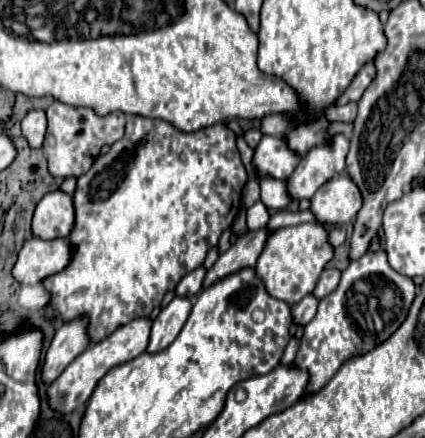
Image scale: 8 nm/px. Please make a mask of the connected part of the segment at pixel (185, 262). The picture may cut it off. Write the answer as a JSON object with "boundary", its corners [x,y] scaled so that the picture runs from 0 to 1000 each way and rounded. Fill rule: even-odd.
{"boundary":[[[301,265],[296,269],[296,306],[287,320],[268,324],[259,333],[259,342],[245,356],[231,356],[231,365],[216,374],[216,384],[193,397],[184,406],[184,425],[174,438],[174,475],[179,475],[179,516],[169,525],[169,534],[160,539],[160,548],[174,562],[174,584],[169,598],[136,626],[118,630],[104,639],[104,653],[122,667],[122,689],[118,703],[136,703],[141,708],[141,726],[151,731],[174,731],[193,717],[202,717],[212,726],[212,776],[216,781],[235,781],[245,776],[259,758],[268,758],[278,744],[301,740],[315,726],[329,721],[353,721],[353,712],[381,689],[386,671],[395,662],[409,662],[419,653],[419,639],[428,639],[428,630],[438,630],[438,621],[466,612],[489,571],[504,566],[522,539],[527,525],[536,525],[551,507],[551,498],[560,493],[565,479],[565,457],[569,457],[569,429],[584,411],[584,397],[574,388],[574,374],[565,365],[565,347],[555,338],[555,306],[536,292],[536,283],[518,279],[504,283],[494,292],[475,292],[466,301],[428,301],[419,292],[409,292],[400,279],[376,274],[376,269],[334,269],[334,265]]]}

